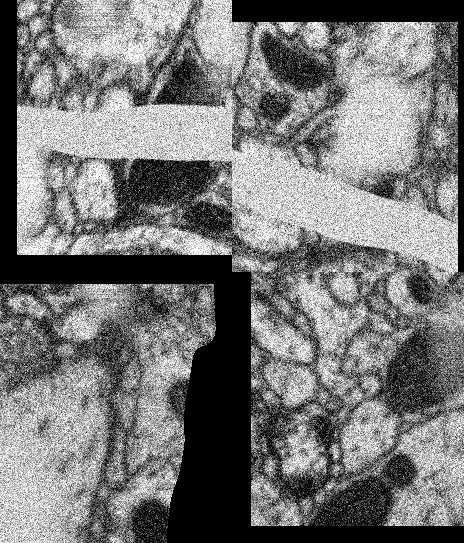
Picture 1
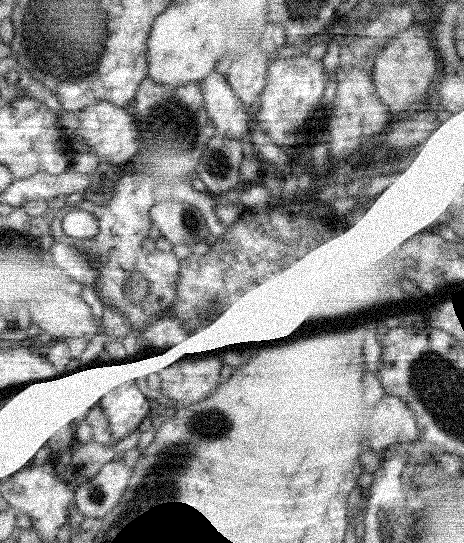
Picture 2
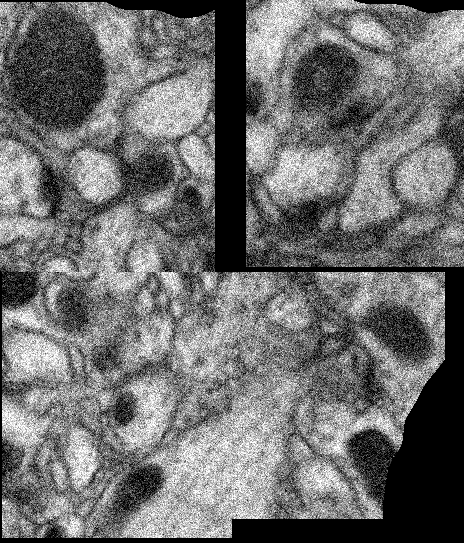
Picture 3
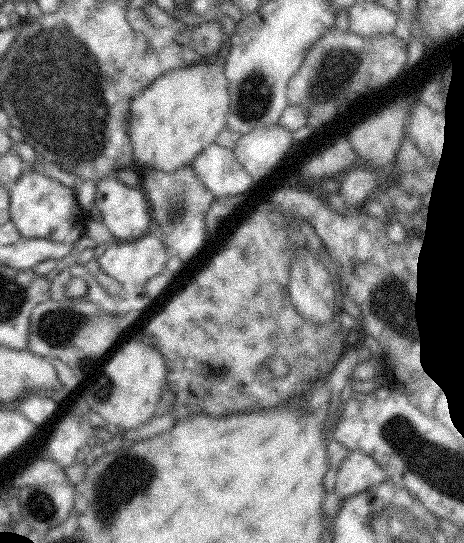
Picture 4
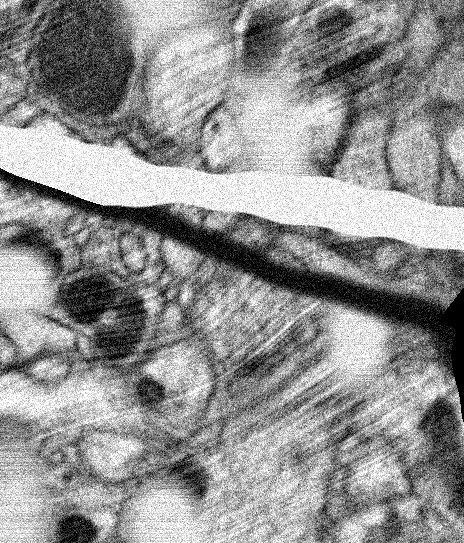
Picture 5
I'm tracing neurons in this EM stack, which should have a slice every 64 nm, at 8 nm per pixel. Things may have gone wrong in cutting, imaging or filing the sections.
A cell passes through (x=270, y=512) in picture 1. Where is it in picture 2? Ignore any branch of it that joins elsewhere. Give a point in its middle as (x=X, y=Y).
(x=100, y=496)

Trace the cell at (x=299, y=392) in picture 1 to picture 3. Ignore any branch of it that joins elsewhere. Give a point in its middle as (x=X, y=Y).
(x=31, y=357)

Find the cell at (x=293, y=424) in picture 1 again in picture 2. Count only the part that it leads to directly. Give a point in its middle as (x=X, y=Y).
(x=118, y=392)

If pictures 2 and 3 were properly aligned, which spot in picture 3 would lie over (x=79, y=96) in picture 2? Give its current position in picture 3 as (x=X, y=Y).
(x=63, y=141)

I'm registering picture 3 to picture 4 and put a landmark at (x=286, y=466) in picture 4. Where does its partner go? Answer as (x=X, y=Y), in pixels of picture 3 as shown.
(x=241, y=449)

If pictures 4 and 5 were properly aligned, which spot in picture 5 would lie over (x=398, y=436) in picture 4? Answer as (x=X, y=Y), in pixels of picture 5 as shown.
(x=437, y=436)

